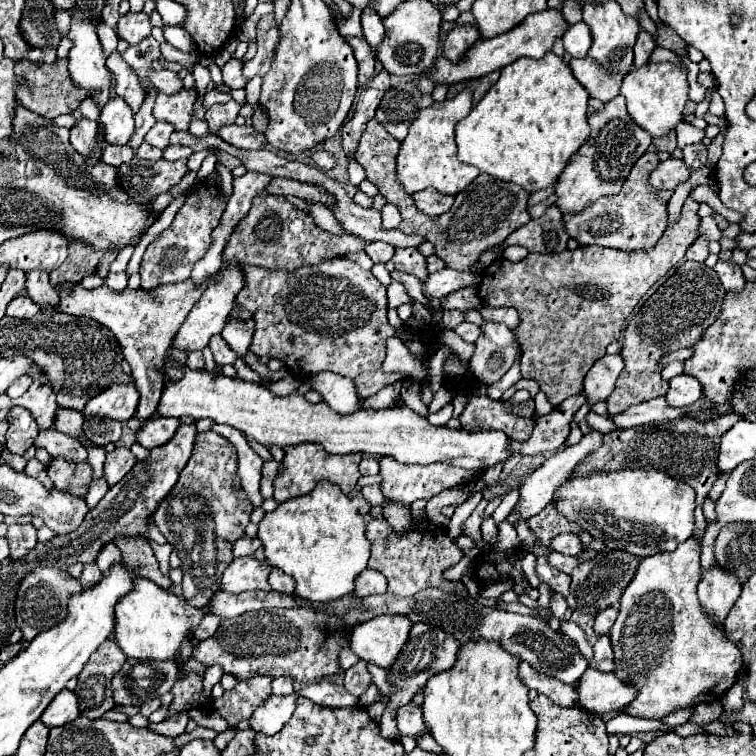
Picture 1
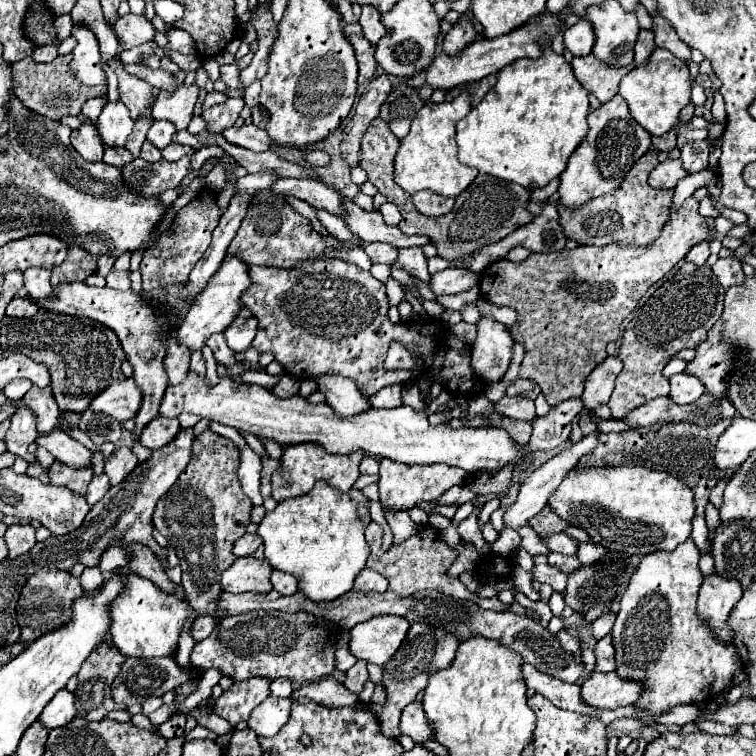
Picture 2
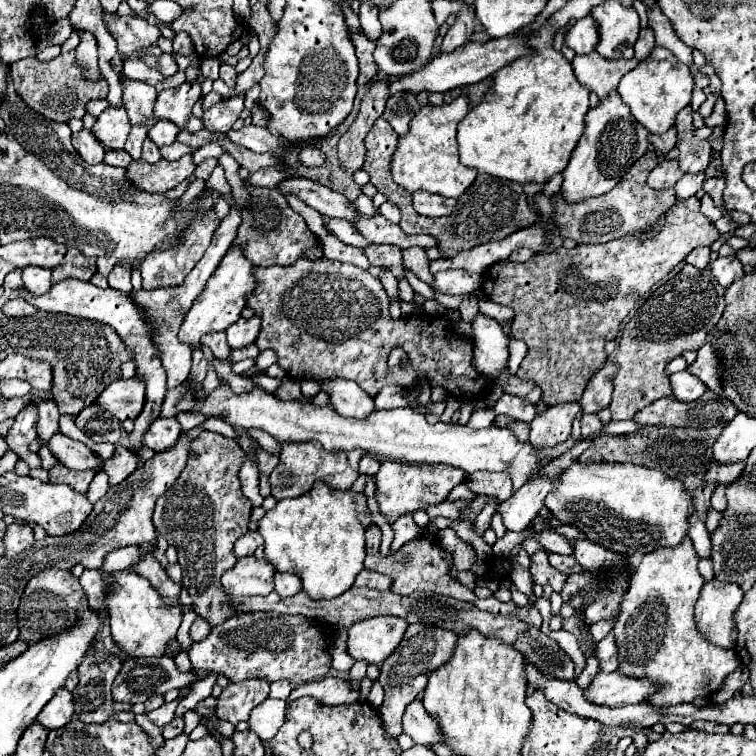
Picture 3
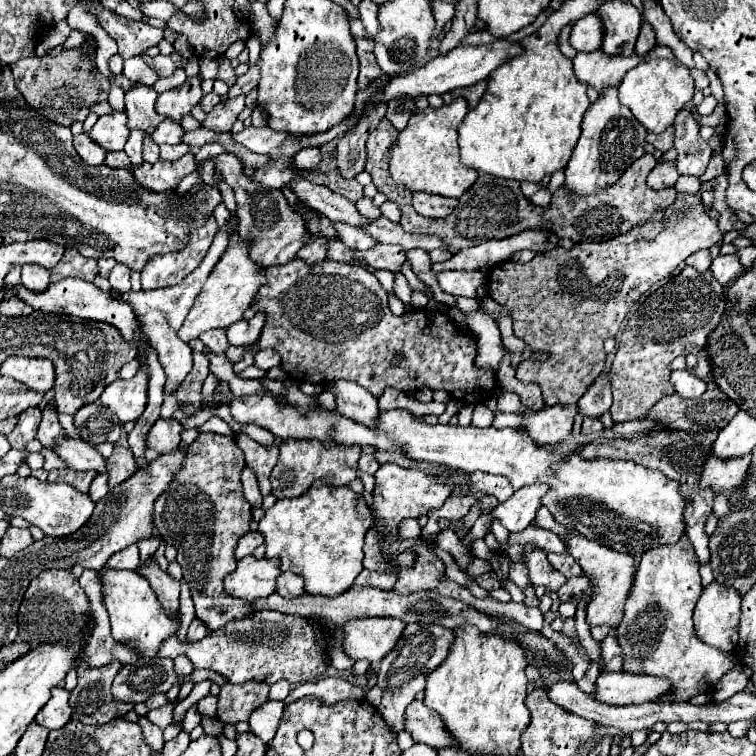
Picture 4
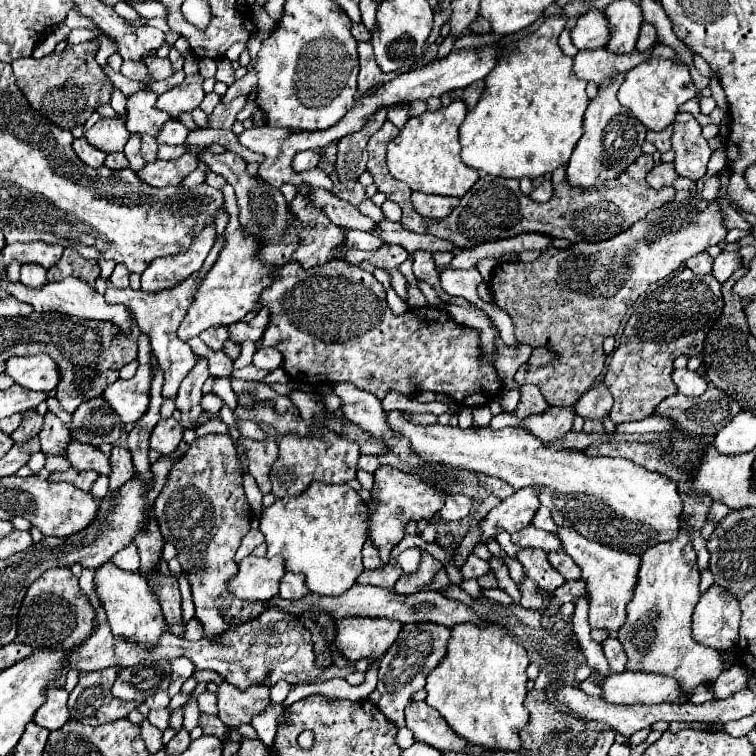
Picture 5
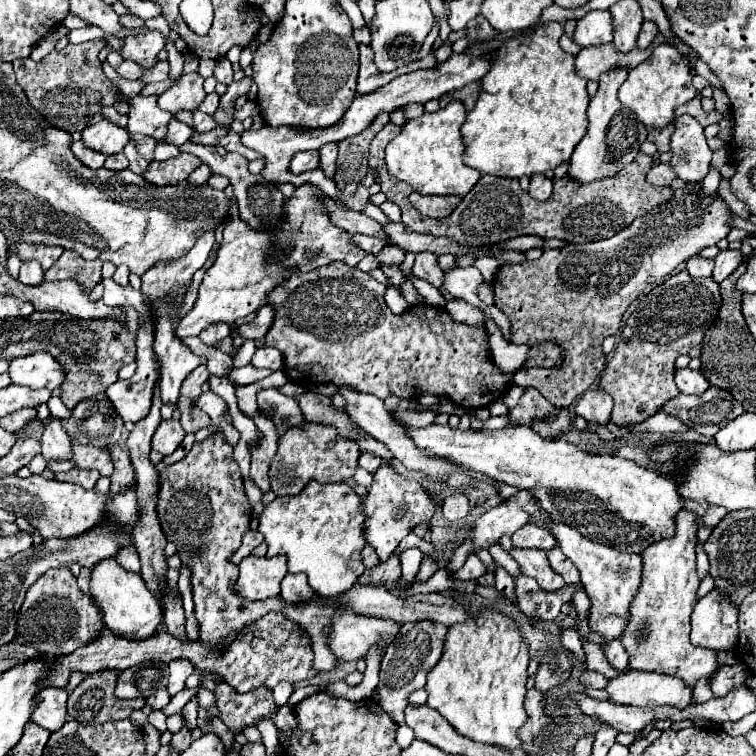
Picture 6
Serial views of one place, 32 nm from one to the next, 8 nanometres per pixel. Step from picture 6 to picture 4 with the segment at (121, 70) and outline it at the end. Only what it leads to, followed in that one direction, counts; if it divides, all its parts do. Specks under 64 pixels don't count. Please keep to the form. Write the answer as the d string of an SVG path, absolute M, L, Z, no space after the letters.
M142 56L124 60L124 70L122 70L122 74L124 74L126 78L130 78L132 82L142 82L142 84L148 84L148 86L154 86L156 80L158 80L156 72L142 60Z

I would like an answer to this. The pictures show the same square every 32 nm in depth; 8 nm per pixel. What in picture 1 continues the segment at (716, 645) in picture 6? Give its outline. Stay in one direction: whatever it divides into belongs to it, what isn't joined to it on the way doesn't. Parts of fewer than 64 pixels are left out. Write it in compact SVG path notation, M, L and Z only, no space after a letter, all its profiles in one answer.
M714 564L708 570L702 570L702 580L698 584L698 598L702 608L712 614L718 622L722 622L732 608L732 604L740 596L740 580L732 576L730 572L724 572L724 568L718 568Z

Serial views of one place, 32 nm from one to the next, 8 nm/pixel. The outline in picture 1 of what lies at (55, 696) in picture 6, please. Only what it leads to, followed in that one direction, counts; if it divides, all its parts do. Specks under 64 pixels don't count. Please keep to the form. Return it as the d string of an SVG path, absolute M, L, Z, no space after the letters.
M64 690L60 692L60 696L56 696L56 700L52 700L52 704L44 710L44 716L40 720L46 726L54 728L54 726L64 726L76 720L78 716L80 716L80 710L78 710L76 694L70 690Z

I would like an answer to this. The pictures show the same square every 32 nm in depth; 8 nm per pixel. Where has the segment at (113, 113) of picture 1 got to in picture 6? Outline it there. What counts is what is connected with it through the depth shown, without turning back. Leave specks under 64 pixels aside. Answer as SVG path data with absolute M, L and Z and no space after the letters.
M104 118L104 120L96 122L94 126L88 126L82 132L82 140L88 148L110 156L110 154L122 152L122 148L130 140L130 134L128 134L126 128L122 128L122 126Z

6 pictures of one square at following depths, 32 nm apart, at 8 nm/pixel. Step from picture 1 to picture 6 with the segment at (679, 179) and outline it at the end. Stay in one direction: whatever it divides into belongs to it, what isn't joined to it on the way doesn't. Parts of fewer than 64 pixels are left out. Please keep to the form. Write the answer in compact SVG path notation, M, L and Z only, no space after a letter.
M656 164L656 166L646 174L646 180L648 180L652 186L670 186L674 178L676 178L676 174L672 172L672 166L670 166L670 164Z

